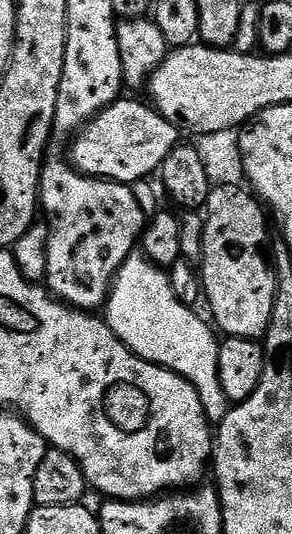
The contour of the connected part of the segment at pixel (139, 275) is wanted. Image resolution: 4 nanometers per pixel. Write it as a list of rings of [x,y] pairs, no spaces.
[[[134,251],[113,279],[109,299],[103,306],[103,317],[113,334],[135,356],[153,365],[162,365],[190,381],[195,391],[199,391],[210,422],[220,423],[229,413],[231,402],[223,395],[223,383],[219,379],[218,334],[206,318],[205,322],[197,311],[184,305],[175,291],[171,291],[166,270],[157,268],[140,252]]]

